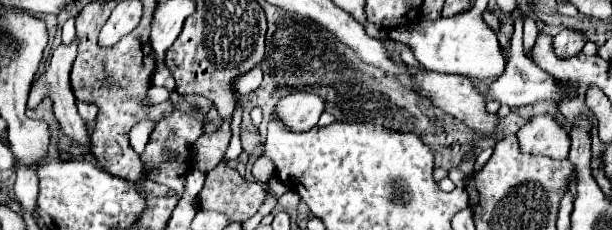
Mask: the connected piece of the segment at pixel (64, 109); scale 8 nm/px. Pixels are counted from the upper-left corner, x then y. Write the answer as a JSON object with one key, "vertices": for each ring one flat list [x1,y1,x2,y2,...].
{"vertices":[[76,41,74,45,70,47,64,47,60,45,54,55,52,55,52,61,50,61,50,67,44,75,40,75,30,88,30,95,28,95,27,108,34,109,42,99,44,95,48,93,50,99,54,101,54,115,62,127,62,131,72,139,72,141,80,141,84,145,90,145,90,139,88,139,88,133,86,133,86,125,84,121,80,119,78,111,76,111,76,99,74,99,74,93,72,93,72,87,70,87,70,79,68,79,68,73,70,73,70,67,74,63,74,57,76,57]]}

